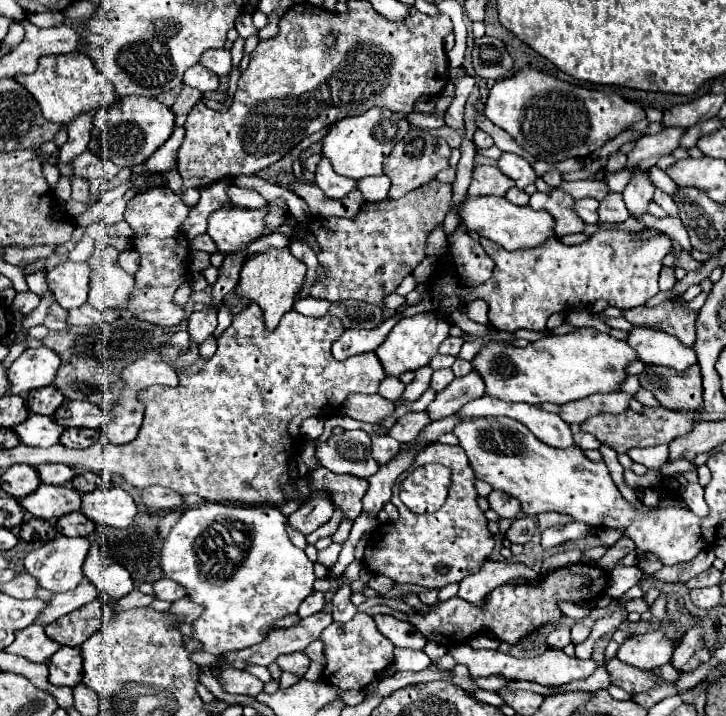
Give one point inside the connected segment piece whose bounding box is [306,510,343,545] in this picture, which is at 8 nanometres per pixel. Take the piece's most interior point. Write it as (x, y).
(328, 529)

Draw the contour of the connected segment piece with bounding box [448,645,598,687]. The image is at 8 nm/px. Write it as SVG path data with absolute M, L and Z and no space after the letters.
M458 645L454 649L448 649L448 655L452 655L456 659L456 663L462 663L468 667L470 675L472 677L490 677L490 675L500 675L504 679L522 679L522 681L534 681L534 683L540 683L540 685L550 685L550 687L558 687L558 685L564 685L564 683L570 683L570 681L578 681L578 679L586 679L590 677L598 663L594 659L586 659L586 661L580 661L580 659L572 659L568 657L564 651L552 651L548 649L546 653L534 657L534 659L518 659L518 657L512 657L508 653L502 653L502 651L490 651L490 649L474 649L470 645Z

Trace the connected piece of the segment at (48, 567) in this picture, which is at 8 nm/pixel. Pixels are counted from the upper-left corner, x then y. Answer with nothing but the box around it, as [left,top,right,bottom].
[24,533,90,593]

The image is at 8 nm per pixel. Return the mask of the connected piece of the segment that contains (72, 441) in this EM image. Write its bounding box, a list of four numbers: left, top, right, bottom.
[60,429,100,447]

